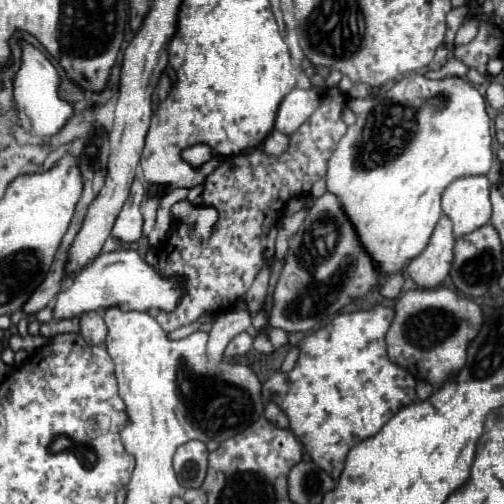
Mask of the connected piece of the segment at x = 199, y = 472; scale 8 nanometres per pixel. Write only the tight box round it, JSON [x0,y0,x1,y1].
[173,440,209,488]

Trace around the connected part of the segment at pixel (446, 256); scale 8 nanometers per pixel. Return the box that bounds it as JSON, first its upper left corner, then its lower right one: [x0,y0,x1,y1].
[407,216,455,288]

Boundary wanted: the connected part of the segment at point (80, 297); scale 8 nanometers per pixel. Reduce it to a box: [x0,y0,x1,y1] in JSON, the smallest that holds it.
[53,250,185,318]

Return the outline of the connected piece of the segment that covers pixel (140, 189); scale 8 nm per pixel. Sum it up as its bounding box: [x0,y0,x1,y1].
[113,180,145,242]

